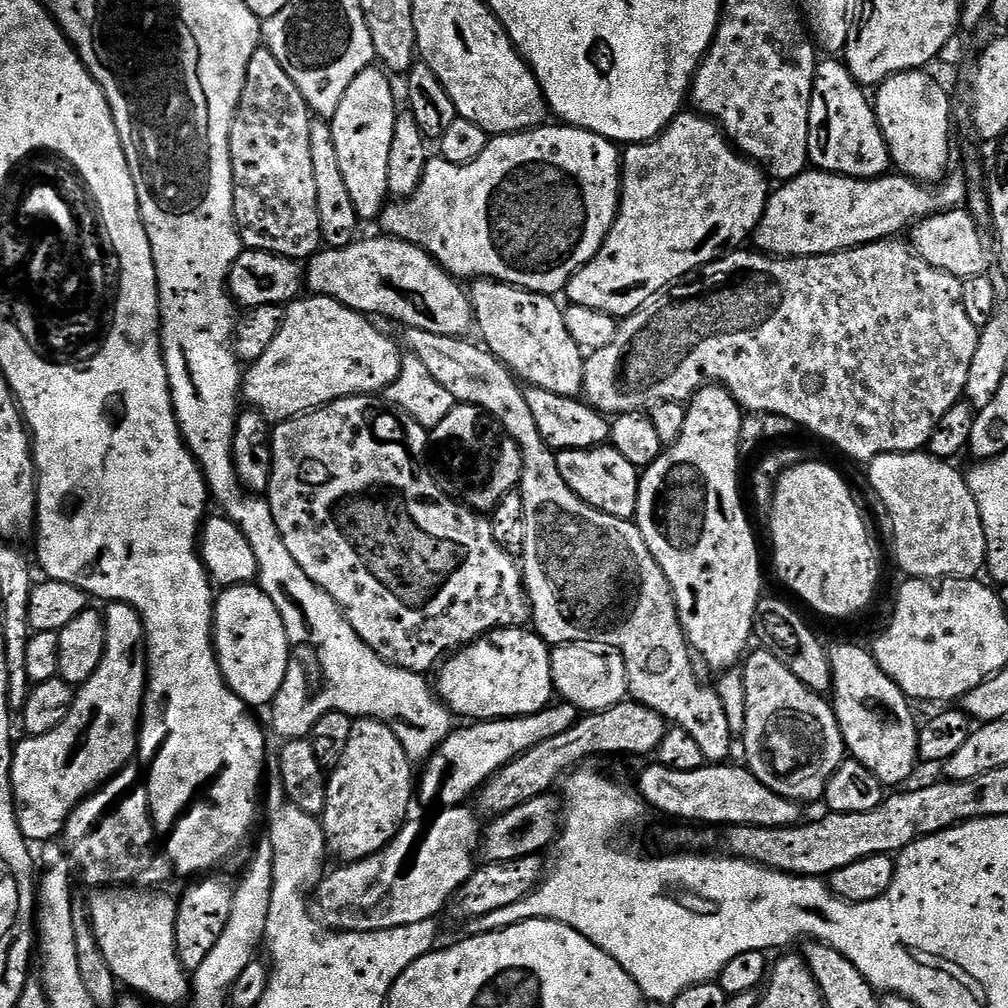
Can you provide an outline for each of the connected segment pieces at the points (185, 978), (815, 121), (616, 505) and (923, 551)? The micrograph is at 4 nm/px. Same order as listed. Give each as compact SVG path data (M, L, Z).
M100 886L86 901L86 907L92 916L94 934L98 938L98 946L102 946L102 954L106 954L106 962L110 962L110 970L117 981L128 988L133 988L140 996L153 1000L156 1004L183 1005L190 995L190 976L185 972L178 950L174 942L174 922L176 921L177 901L171 900L164 890L149 890L135 886Z
M824 58L817 63L816 66L816 81L812 87L812 101L810 102L810 118L808 119L808 159L813 169L822 172L832 172L836 176L853 176L855 180L875 180L877 176L883 176L889 171L890 157L888 155L888 147L884 141L884 136L880 132L880 127L876 121L876 109L873 101L868 96L865 89L855 78L850 74L848 65L840 58Z
M601 446L561 451L558 470L566 486L570 486L570 490L574 490L574 494L578 494L582 502L594 506L594 510L602 510L602 514L623 520L635 517L641 473L630 462L626 462L626 458L622 458L616 448Z
M927 451L891 452L875 456L867 465L868 480L880 495L888 516L892 519L892 540L896 543L896 564L908 578L939 582L949 578L967 580L985 571L988 562L986 530L974 494L970 494L965 473L947 460L940 460Z

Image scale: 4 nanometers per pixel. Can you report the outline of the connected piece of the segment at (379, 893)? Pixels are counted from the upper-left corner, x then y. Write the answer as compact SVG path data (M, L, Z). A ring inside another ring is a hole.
M457 806L455 808L445 808L437 811L437 816L433 818L429 824L412 824L413 822L405 823L400 829L400 833L390 841L385 848L380 852L375 852L373 856L368 856L364 860L353 860L345 863L343 866L336 868L327 873L320 881L320 887L316 890L314 897L315 907L318 909L318 916L327 927L338 932L377 932L378 930L386 930L387 928L397 928L398 926L410 926L410 922L422 922L423 920L432 920L436 918L439 912L443 913L448 907L448 902L453 894L472 877L474 871L474 863L472 864L472 856L477 855L480 847L480 837L482 835L482 824L478 819L477 813L468 806Z

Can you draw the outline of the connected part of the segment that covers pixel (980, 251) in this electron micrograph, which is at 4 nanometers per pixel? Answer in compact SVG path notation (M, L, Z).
M963 207L952 208L948 212L940 212L937 216L928 216L917 220L910 229L910 243L930 266L938 270L946 270L959 276L961 280L971 276L982 276L988 269L988 248L984 245L984 236L980 233L981 225L972 217L971 212Z

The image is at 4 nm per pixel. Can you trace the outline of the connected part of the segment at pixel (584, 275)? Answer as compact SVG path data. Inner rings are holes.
M682 110L665 126L664 131L655 140L647 140L641 144L630 144L623 149L620 165L620 206L616 210L612 229L606 234L598 254L594 254L594 258L590 258L590 262L586 262L586 266L582 266L570 278L566 289L567 303L590 306L590 310L605 312L617 318L632 316L648 301L655 300L657 296L671 288L673 284L679 284L685 278L691 276L697 268L703 268L704 265L719 260L729 249L739 249L743 245L740 243L747 236L749 239L755 233L758 222L762 218L770 195L768 183L770 183L770 180L764 169L737 151L716 121L709 120L707 116L702 116L695 110Z

